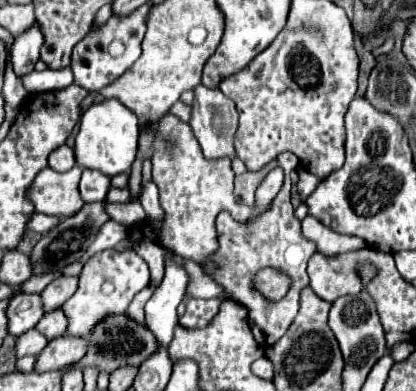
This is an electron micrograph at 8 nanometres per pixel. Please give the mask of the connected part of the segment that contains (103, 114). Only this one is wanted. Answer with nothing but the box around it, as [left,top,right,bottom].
[76,100,140,176]

